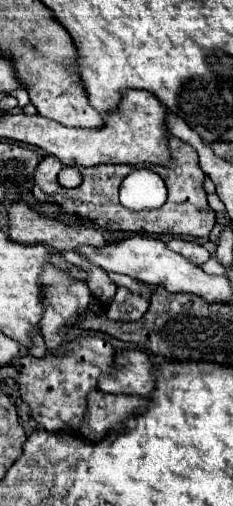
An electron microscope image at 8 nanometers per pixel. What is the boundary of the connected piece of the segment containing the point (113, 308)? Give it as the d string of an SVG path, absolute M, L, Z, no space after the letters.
M119 287L113 303L107 309L107 317L115 319L115 321L137 321L145 315L149 307L149 299L139 295L139 293L131 293L125 287Z

